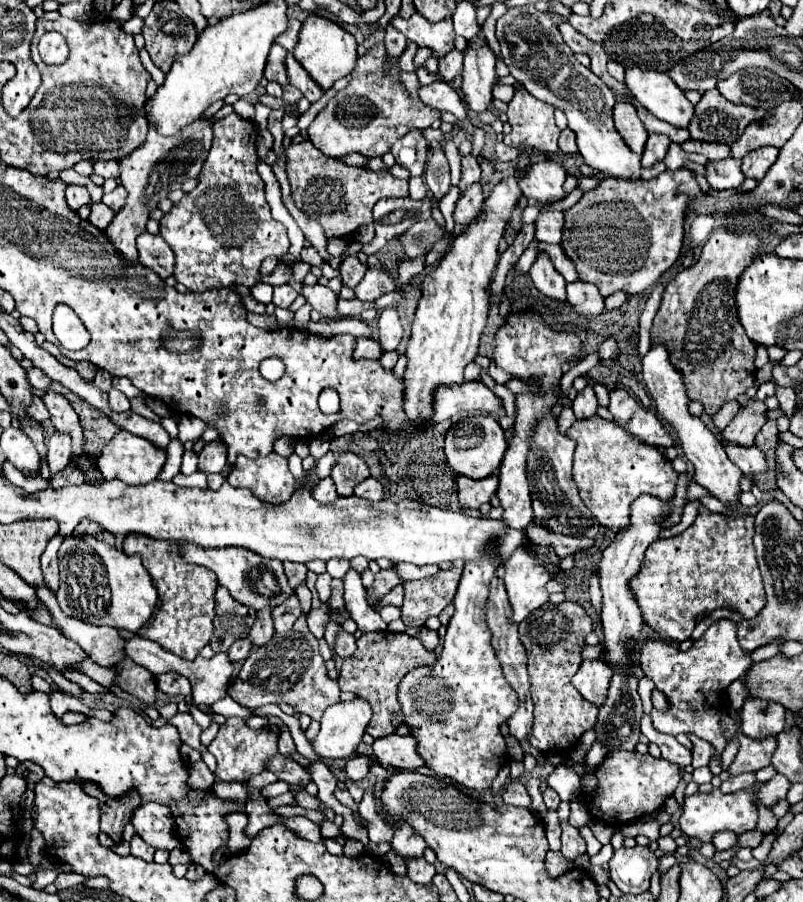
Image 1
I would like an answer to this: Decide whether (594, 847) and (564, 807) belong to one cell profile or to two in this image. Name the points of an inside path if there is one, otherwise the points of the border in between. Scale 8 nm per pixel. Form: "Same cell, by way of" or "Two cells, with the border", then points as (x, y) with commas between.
Two cells, with the border (579, 830), (582, 838), (584, 838), (587, 844), (587, 853)

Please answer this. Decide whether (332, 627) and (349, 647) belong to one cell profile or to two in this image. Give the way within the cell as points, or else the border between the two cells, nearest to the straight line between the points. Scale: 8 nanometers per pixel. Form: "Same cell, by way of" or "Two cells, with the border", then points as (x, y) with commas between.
Two cells, with the border (338, 657), (336, 655), (334, 645), (336, 637), (342, 630)

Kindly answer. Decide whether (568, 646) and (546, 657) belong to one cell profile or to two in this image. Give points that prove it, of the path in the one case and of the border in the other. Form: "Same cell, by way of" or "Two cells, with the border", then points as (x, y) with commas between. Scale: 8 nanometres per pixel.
Same cell, by way of (564, 644), (556, 655)

